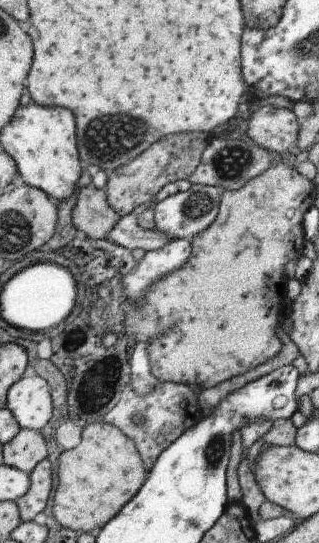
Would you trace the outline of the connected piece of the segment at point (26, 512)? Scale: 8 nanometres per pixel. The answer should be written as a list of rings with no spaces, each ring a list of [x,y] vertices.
[[[43,459],[29,473],[30,487],[27,492],[16,500],[22,521],[32,521],[39,512],[44,512],[49,496],[51,496],[51,463]]]

